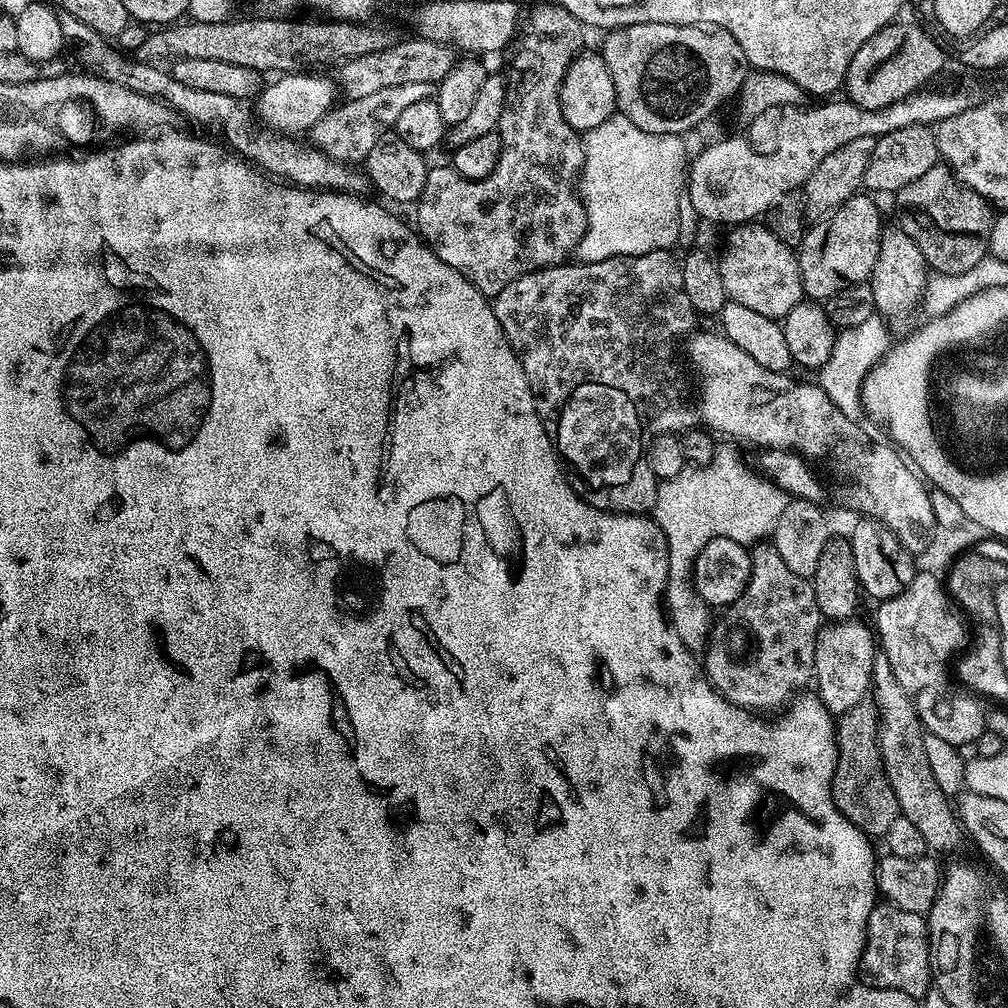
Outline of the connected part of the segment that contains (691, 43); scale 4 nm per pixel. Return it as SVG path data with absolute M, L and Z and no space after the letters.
M646 22L635 24L625 28L614 28L607 33L602 47L602 55L606 62L606 70L610 70L610 78L614 78L614 94L616 95L616 107L638 130L646 130L650 134L674 134L679 136L686 134L691 128L700 128L703 120L715 110L719 104L724 104L728 99L735 97L744 87L744 81L750 75L750 65L746 54L742 54L742 46L738 46L735 38L725 28L713 28L711 26L697 26L694 24L663 24L662 22Z

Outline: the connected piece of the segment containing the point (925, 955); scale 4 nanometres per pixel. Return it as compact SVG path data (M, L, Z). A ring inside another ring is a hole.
M877 903L868 919L858 972L863 983L871 987L902 990L902 994L923 998L929 992L934 976L928 947L927 919L918 913L899 909L892 903Z

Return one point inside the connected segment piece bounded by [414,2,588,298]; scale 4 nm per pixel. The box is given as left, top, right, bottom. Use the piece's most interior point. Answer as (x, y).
(527, 214)

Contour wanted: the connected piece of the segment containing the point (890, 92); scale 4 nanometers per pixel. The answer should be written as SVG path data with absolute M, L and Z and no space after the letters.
M887 24L874 38L858 46L858 54L850 58L843 91L852 103L866 110L878 110L923 89L944 68L944 52L940 44L924 28L916 24Z

